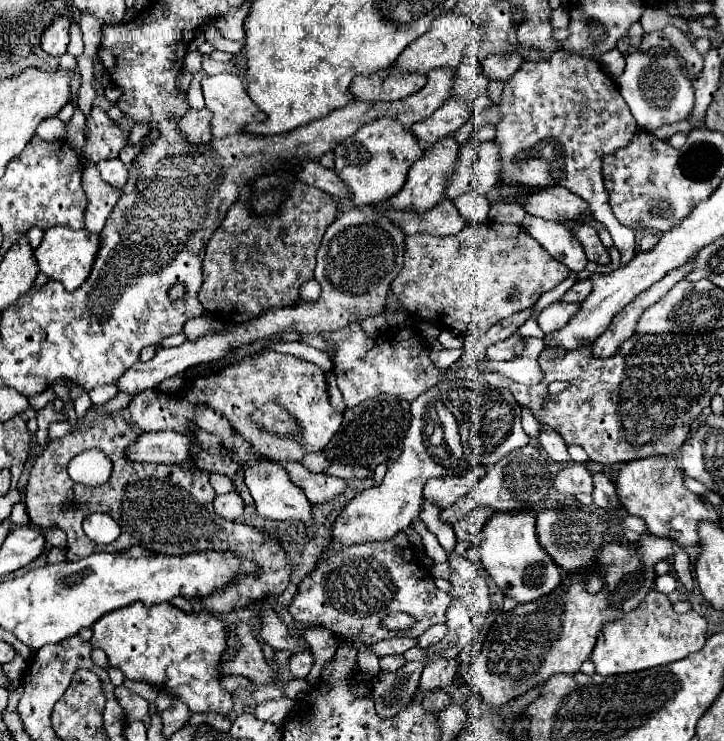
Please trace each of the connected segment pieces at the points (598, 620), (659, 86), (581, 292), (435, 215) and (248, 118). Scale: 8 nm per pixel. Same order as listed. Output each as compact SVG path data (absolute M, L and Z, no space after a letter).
M644 535L636 549L608 543L602 547L602 553L598 553L598 567L606 579L602 591L590 595L584 589L582 577L566 575L550 595L526 605L516 605L508 613L500 613L486 635L482 651L468 669L472 687L482 695L484 703L502 707L552 675L578 673L580 665L590 657L602 625L630 613L644 595L652 591L656 579L656 573L652 571L654 563L672 555L672 547L674 543L670 539L654 535Z
M640 51L630 53L626 57L624 73L616 79L616 83L640 129L652 131L662 125L684 121L690 117L694 109L692 81L682 73L680 59L670 53L662 53L662 55L648 55Z
M582 279L582 281L578 281L572 289L568 289L568 291L564 293L562 301L564 301L564 303L582 303L582 301L590 295L590 291L592 291L592 281Z
M444 199L440 201L436 207L432 207L430 211L416 215L412 211L388 211L388 217L406 233L406 235L414 235L414 233L430 233L430 235L438 235L438 237L446 237L446 235L456 235L458 231L462 231L466 227L466 219L458 213L458 209L454 207L452 201Z
M220 73L202 81L206 107L212 111L212 137L242 133L242 127L254 121L264 121L264 113L248 97L242 79Z

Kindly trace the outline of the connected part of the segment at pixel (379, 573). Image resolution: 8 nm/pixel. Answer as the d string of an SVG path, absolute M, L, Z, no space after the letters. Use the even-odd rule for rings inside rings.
M398 533L388 541L366 541L358 545L344 545L334 555L322 555L314 571L310 571L300 587L288 611L292 619L308 627L324 627L340 639L356 639L364 645L378 643L382 639L398 637L402 631L390 631L382 627L382 619L392 611L408 613L416 619L414 627L406 631L406 637L418 637L428 627L446 621L446 607L450 595L434 585L434 579L418 565L416 553L410 547L406 533Z

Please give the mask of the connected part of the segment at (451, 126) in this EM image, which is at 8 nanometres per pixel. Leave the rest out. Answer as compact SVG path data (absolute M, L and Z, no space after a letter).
M450 97L442 103L430 117L414 123L412 133L426 145L444 139L446 135L458 131L472 115L472 105L460 97Z

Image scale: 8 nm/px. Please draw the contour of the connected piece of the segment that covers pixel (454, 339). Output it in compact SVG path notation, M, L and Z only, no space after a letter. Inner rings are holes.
M444 329L438 335L438 341L444 349L460 349L464 345L464 337L458 331L452 331L452 329Z

